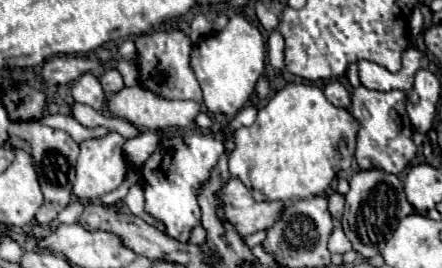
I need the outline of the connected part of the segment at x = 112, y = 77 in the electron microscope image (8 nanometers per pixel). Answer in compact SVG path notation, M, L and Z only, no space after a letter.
M107 70L107 72L103 72L103 76L99 78L101 80L101 86L103 86L103 90L105 92L119 92L121 88L123 88L123 78L121 78L121 74L117 72L117 70Z

